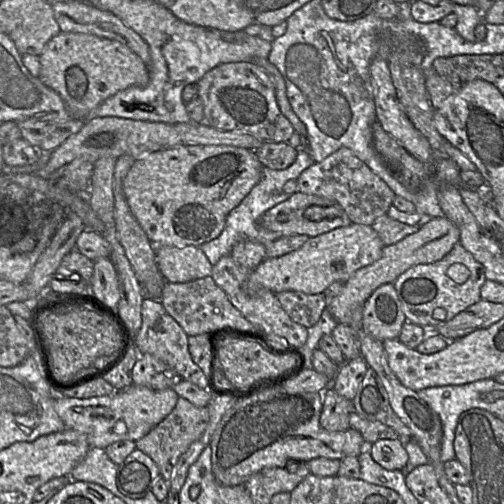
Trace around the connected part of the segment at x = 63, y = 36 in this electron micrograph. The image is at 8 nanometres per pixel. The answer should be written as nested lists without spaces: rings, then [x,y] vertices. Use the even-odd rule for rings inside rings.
[[[60,31],[39,55],[40,80],[55,90],[71,118],[88,119],[90,112],[118,91],[149,82],[149,70],[142,59],[123,43],[92,34]]]

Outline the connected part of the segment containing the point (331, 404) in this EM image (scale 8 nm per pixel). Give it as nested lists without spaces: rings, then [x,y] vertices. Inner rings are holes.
[[[328,389],[322,393],[322,411],[320,415],[320,425],[327,431],[345,431],[349,426],[350,414],[354,412],[353,400],[349,400],[333,389]]]

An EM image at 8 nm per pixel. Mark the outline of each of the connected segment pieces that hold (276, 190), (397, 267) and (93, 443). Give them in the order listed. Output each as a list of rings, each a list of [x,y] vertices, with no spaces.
[[[294,131],[288,141],[288,144],[298,150],[295,162],[284,170],[272,170],[264,167],[260,181],[252,188],[241,203],[227,215],[225,227],[221,234],[217,238],[199,246],[212,266],[214,266],[223,256],[230,255],[233,246],[242,239],[256,240],[266,246],[282,236],[280,233],[262,228],[258,225],[257,220],[267,210],[287,200],[292,195],[284,193],[282,190],[286,181],[297,180],[299,175],[305,169],[314,164],[314,161],[309,153],[304,149],[299,149],[301,145],[301,138],[296,131]]]
[[[447,217],[433,218],[422,225],[419,230],[408,235],[401,241],[385,246],[382,256],[374,263],[357,270],[345,283],[340,294],[327,302],[326,309],[331,313],[338,324],[350,324],[354,311],[362,307],[365,301],[379,286],[394,281],[403,272],[412,266],[430,264],[445,257],[460,240],[460,230],[455,223]]]
[[[132,384],[110,395],[88,399],[56,395],[54,409],[66,428],[86,435],[90,447],[105,449],[108,445],[120,440],[136,442],[144,437],[171,413],[178,399],[179,395],[171,388],[153,390]]]

